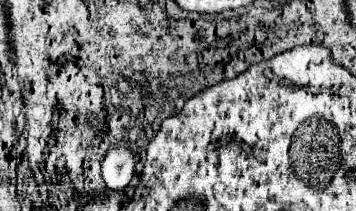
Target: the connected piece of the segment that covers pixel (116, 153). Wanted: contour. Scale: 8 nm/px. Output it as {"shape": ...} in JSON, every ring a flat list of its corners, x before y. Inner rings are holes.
{"shape":[[118,143,112,147,102,161,102,179,104,183,114,189,122,191,134,173,134,153,126,147,126,143]]}

